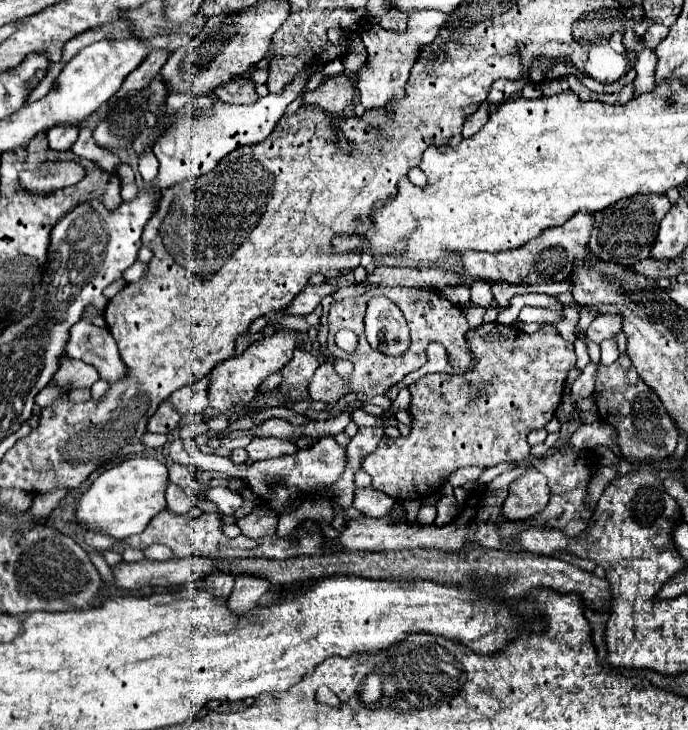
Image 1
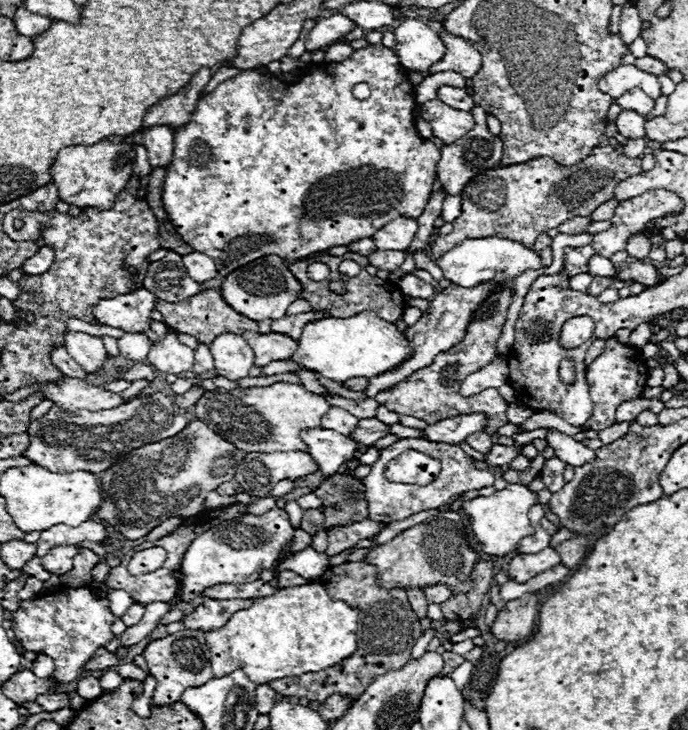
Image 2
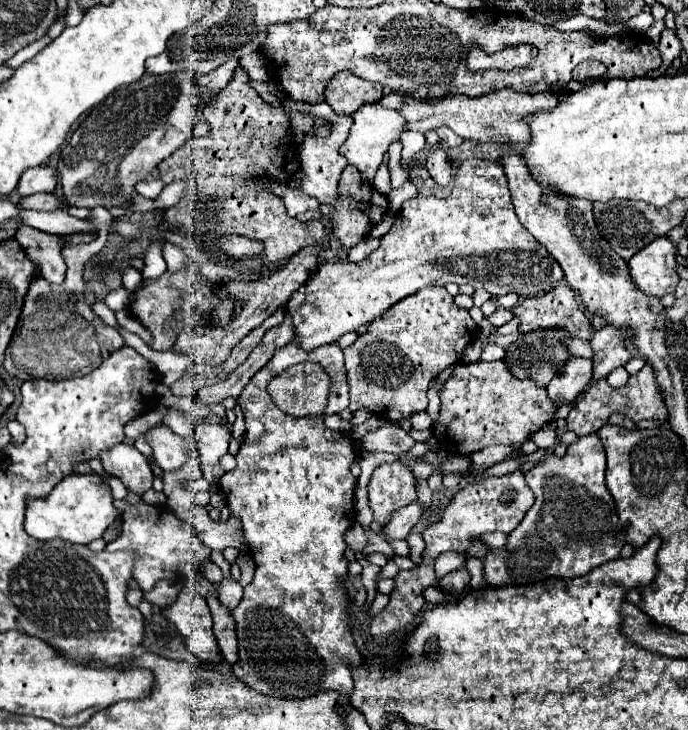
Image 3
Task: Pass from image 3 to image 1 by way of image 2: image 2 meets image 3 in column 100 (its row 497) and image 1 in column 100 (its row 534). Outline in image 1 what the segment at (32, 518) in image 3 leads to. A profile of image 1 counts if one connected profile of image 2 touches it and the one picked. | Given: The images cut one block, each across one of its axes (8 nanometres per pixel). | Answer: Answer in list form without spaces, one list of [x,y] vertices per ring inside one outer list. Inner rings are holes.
[[[136,456],[136,458],[128,458],[120,464],[116,464],[114,468],[102,472],[94,484],[82,494],[82,498],[78,500],[78,522],[84,526],[84,528],[92,528],[92,530],[100,530],[108,536],[114,536],[114,538],[128,538],[128,536],[134,536],[134,534],[140,534],[146,530],[148,522],[166,508],[166,488],[168,488],[168,468],[166,464],[162,464],[160,460],[156,458],[142,458],[142,456]]]

